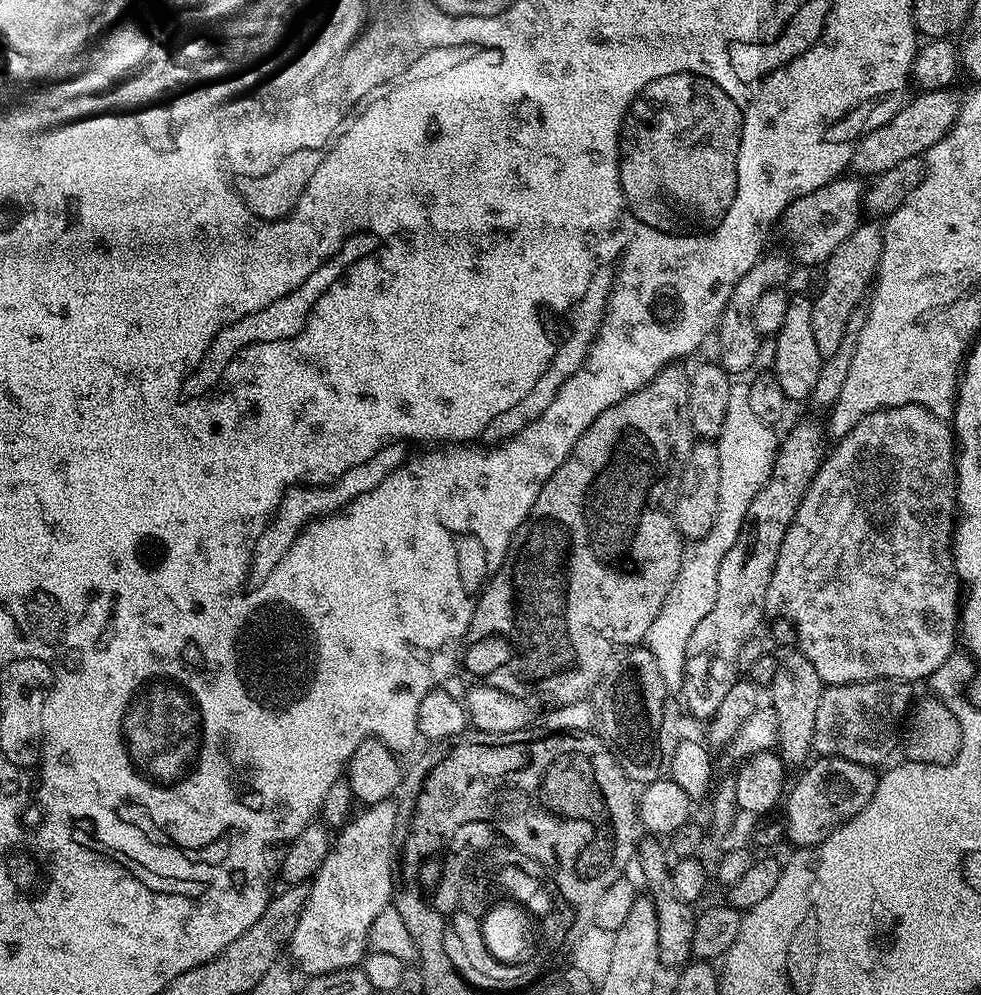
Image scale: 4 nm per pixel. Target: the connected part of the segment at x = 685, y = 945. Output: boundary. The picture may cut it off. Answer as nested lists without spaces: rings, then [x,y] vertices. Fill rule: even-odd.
[[[641,839],[638,844],[638,864],[640,860],[640,872],[648,883],[647,891],[656,901],[658,910],[658,958],[665,969],[679,970],[693,959],[692,939],[694,938],[694,926],[698,915],[697,909],[678,898],[672,889],[672,873],[670,871],[670,859],[664,853],[664,848],[659,839]]]

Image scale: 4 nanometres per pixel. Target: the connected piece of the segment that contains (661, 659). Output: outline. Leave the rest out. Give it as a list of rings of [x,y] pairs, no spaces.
[[[744,382],[733,383],[726,422],[718,438],[718,462],[722,462],[722,475],[718,485],[718,514],[714,518],[714,526],[710,526],[701,540],[693,540],[685,547],[678,578],[670,594],[666,594],[666,602],[662,604],[658,618],[650,622],[650,630],[643,638],[643,643],[654,654],[654,660],[662,670],[662,678],[672,694],[679,693],[684,687],[686,642],[690,642],[690,634],[694,634],[698,622],[702,622],[702,618],[714,610],[714,598],[718,598],[718,566],[722,566],[722,558],[726,558],[730,546],[738,542],[750,502],[754,502],[754,498],[766,486],[776,461],[777,429],[753,413],[748,387]]]

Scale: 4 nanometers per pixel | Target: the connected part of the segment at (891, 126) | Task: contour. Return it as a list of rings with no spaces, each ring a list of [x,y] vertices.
[[[943,88],[937,92],[923,91],[917,100],[909,99],[896,116],[890,118],[890,122],[868,132],[856,144],[851,171],[860,178],[875,178],[890,170],[890,166],[906,162],[906,158],[923,157],[930,150],[930,146],[934,146],[952,129],[960,114],[962,100],[954,93],[952,88]]]

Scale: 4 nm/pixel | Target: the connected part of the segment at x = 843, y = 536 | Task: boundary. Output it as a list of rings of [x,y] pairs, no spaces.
[[[907,404],[906,406],[898,406],[897,408],[883,408],[877,412],[866,414],[862,418],[862,422],[858,422],[858,426],[854,426],[854,430],[850,430],[850,434],[839,437],[839,440],[835,444],[837,444],[836,449],[833,452],[831,449],[825,455],[820,468],[816,471],[816,476],[812,479],[810,486],[806,490],[806,498],[802,498],[802,506],[798,506],[798,514],[794,514],[794,522],[790,522],[790,526],[786,530],[786,538],[782,542],[782,550],[778,554],[778,562],[774,566],[774,574],[770,578],[770,586],[766,590],[764,611],[769,617],[784,617],[788,621],[792,621],[797,628],[799,651],[803,652],[804,657],[812,663],[814,670],[818,670],[818,678],[826,686],[829,684],[853,684],[854,682],[862,682],[863,680],[927,681],[928,677],[934,674],[934,670],[938,670],[938,666],[942,666],[942,662],[946,662],[946,658],[950,658],[950,654],[957,647],[958,629],[960,627],[962,585],[960,577],[956,574],[956,568],[952,564],[952,533],[958,519],[958,505],[956,502],[956,457],[958,455],[958,445],[953,429],[950,427],[949,421],[939,420],[933,412],[926,410],[920,404]]]

